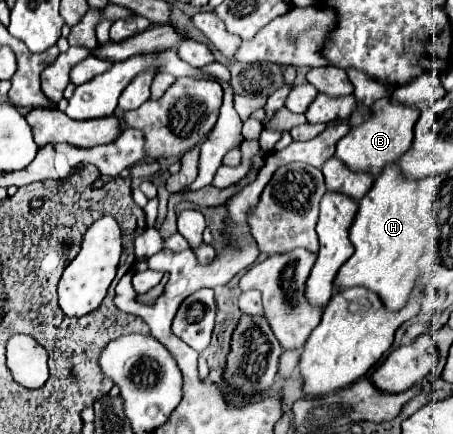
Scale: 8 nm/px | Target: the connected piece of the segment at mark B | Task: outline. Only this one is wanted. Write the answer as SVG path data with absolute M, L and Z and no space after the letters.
M377 100L371 106L371 110L373 110L373 116L367 122L363 122L361 126L353 126L351 132L337 142L335 158L339 158L349 170L367 172L377 178L387 164L397 162L401 154L405 154L411 148L413 126L419 120L421 110L403 106L403 104L393 104L387 100Z

